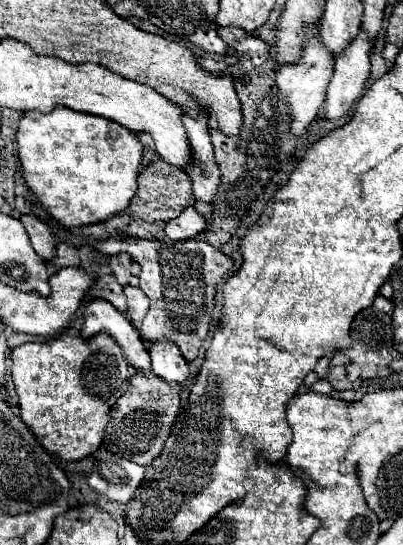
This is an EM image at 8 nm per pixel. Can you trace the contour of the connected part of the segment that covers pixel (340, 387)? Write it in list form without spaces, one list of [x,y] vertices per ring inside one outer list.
[[[331,367],[327,373],[325,373],[325,379],[331,383],[333,389],[337,391],[347,391],[347,389],[359,389],[359,383],[353,383],[347,379],[347,373],[345,373],[345,367]]]

